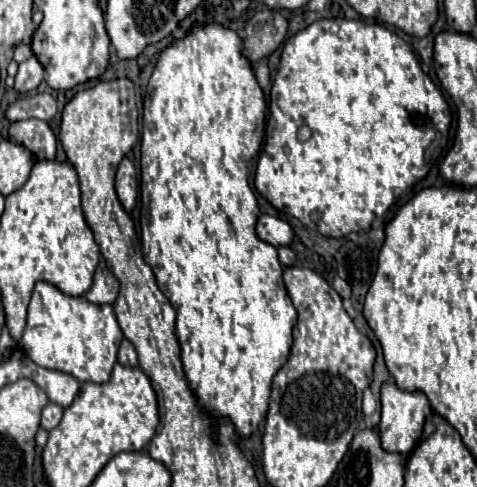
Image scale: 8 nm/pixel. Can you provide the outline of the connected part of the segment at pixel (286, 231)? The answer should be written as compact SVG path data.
M260 214L258 216L256 234L258 234L260 240L264 240L264 242L276 246L276 248L288 246L294 236L293 229L290 228L290 224L286 220L270 216L270 214Z

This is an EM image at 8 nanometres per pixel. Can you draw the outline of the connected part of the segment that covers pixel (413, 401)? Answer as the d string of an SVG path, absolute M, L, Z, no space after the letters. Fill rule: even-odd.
M384 382L380 388L380 402L382 402L382 422L380 422L382 448L404 456L410 454L414 450L414 444L418 444L418 436L422 434L422 424L426 416L430 414L428 398L420 390L406 392L400 390L394 382Z

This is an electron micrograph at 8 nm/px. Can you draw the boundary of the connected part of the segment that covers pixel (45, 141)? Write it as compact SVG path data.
M28 118L14 122L10 126L10 140L24 144L38 160L56 156L56 138L44 120Z

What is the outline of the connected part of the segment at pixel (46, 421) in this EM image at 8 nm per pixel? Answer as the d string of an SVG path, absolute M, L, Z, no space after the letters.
M48 402L44 406L44 410L42 410L42 428L46 428L46 430L56 428L60 424L60 420L62 420L62 412L64 412L62 406L58 406L54 402Z

